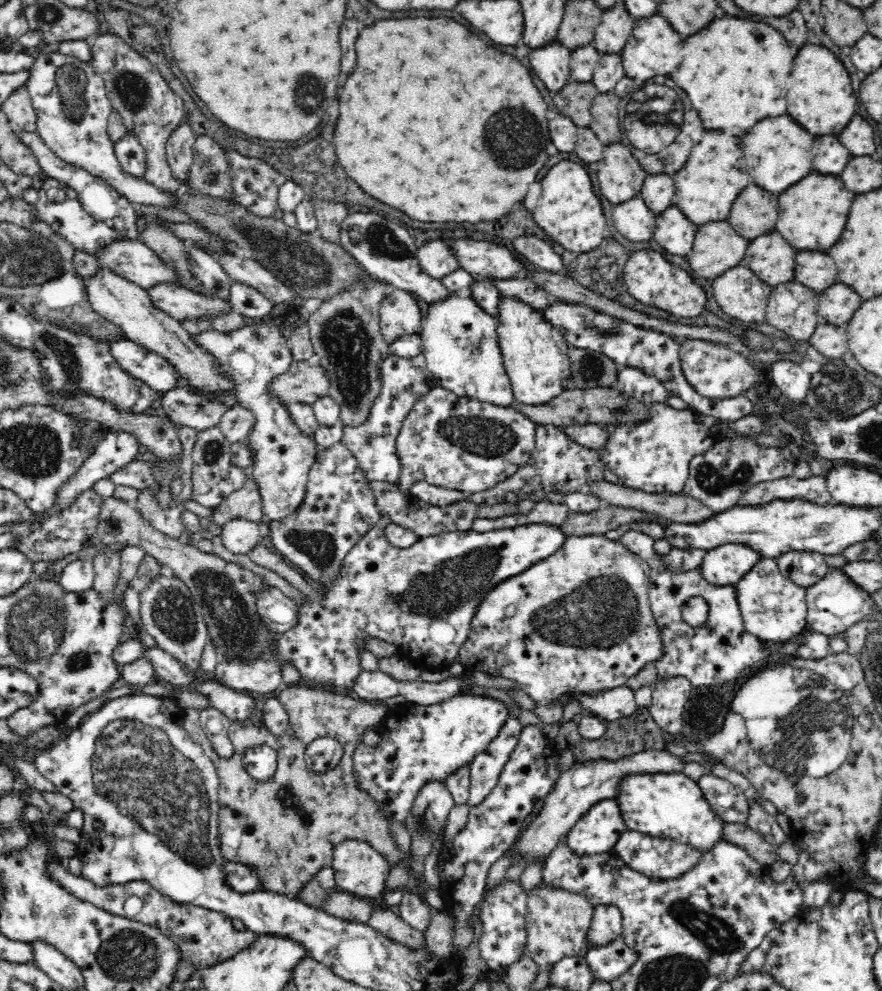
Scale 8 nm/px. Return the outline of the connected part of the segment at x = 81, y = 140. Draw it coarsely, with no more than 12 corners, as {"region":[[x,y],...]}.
{"region":[[40,54],[26,85],[55,156],[133,204],[172,195],[123,171],[90,62]]}

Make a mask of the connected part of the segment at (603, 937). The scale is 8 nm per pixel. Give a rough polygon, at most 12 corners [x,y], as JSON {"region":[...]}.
{"region":[[613,904],[595,907],[590,947],[623,934],[623,916]]}

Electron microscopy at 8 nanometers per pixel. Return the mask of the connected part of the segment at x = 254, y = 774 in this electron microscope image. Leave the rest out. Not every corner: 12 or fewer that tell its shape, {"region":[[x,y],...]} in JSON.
{"region":[[268,745],[245,750],[243,765],[260,783],[276,774],[277,752]]}

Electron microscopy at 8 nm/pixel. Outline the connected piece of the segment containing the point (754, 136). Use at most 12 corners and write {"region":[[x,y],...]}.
{"region":[[788,114],[742,136],[750,176],[784,192],[812,172],[810,134]]}

